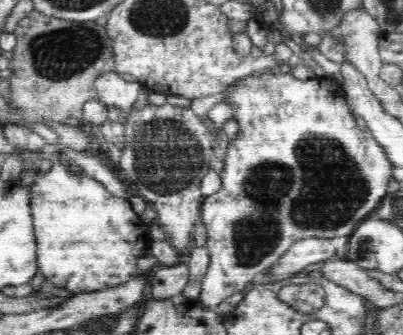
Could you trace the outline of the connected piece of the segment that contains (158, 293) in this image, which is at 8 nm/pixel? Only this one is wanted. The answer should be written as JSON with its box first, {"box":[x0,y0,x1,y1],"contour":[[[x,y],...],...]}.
{"box":[149,258,189,300],"contour":[[[186,258],[175,266],[159,268],[157,272],[149,275],[149,284],[151,285],[152,300],[169,300],[171,296],[180,294],[188,284],[189,265]]]}

